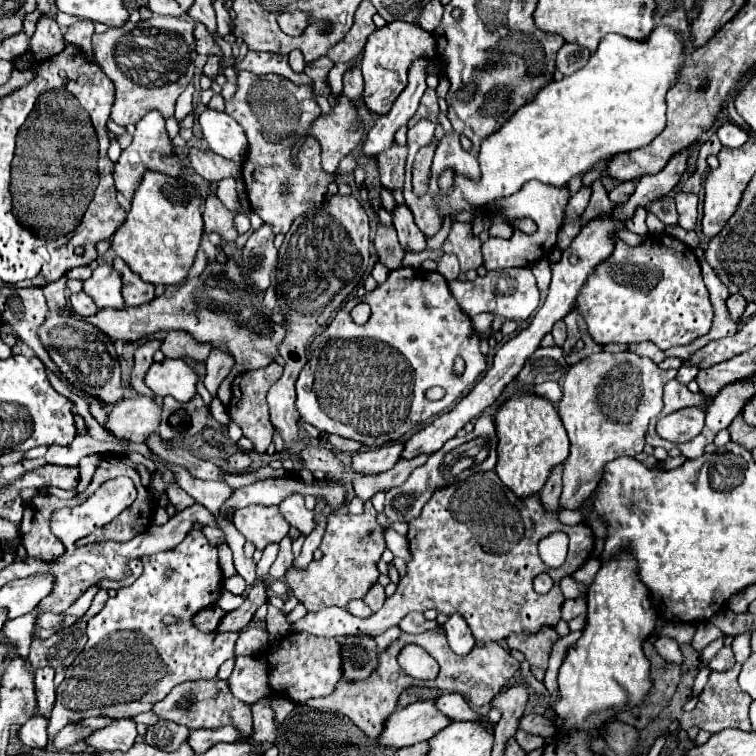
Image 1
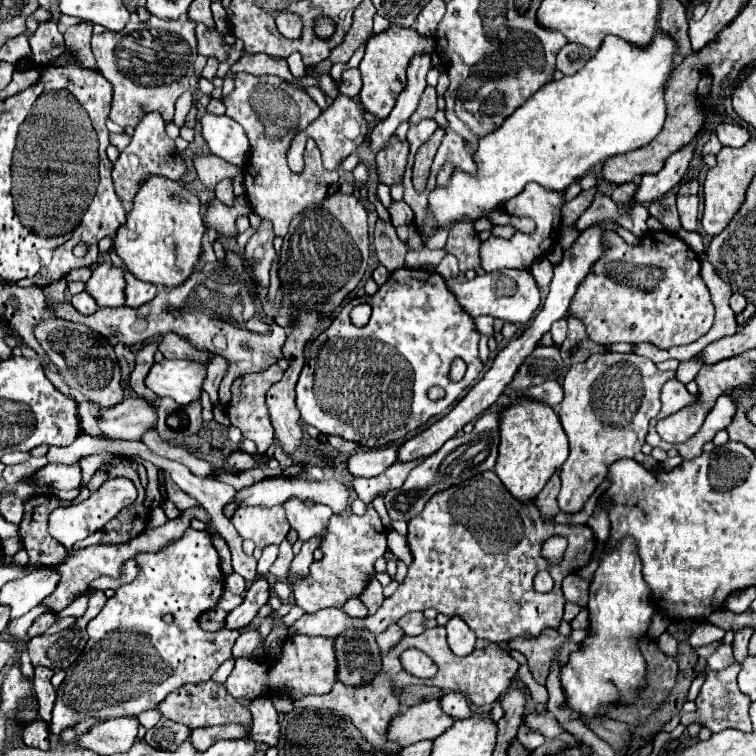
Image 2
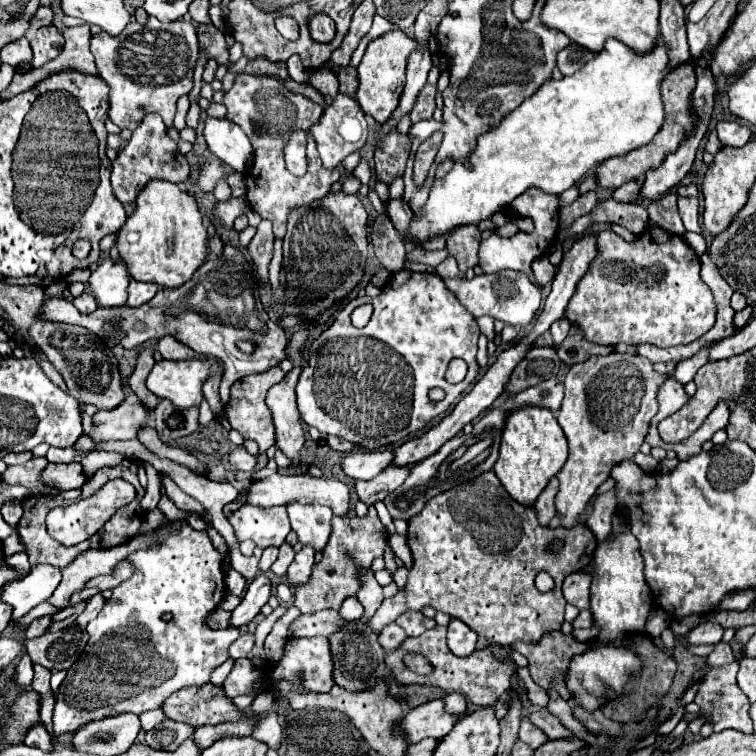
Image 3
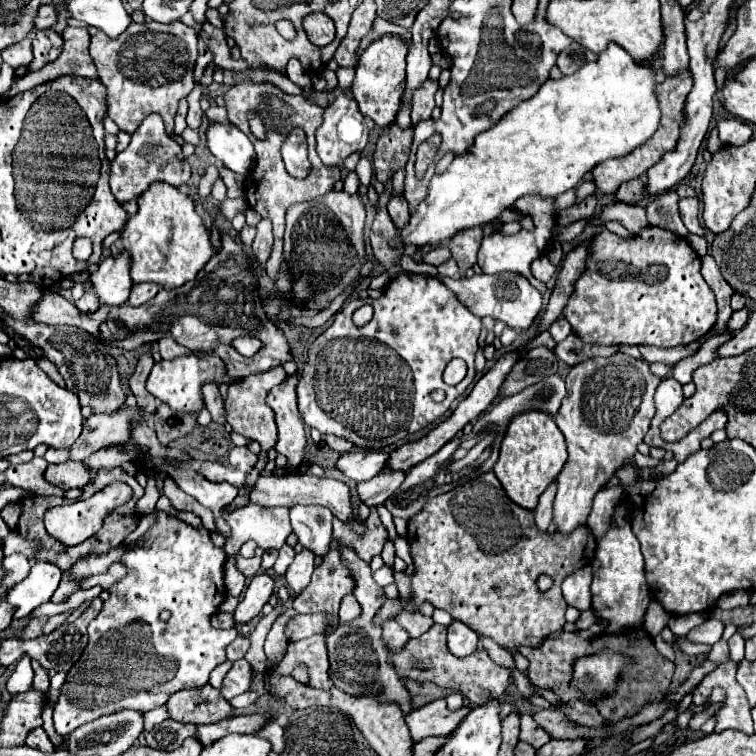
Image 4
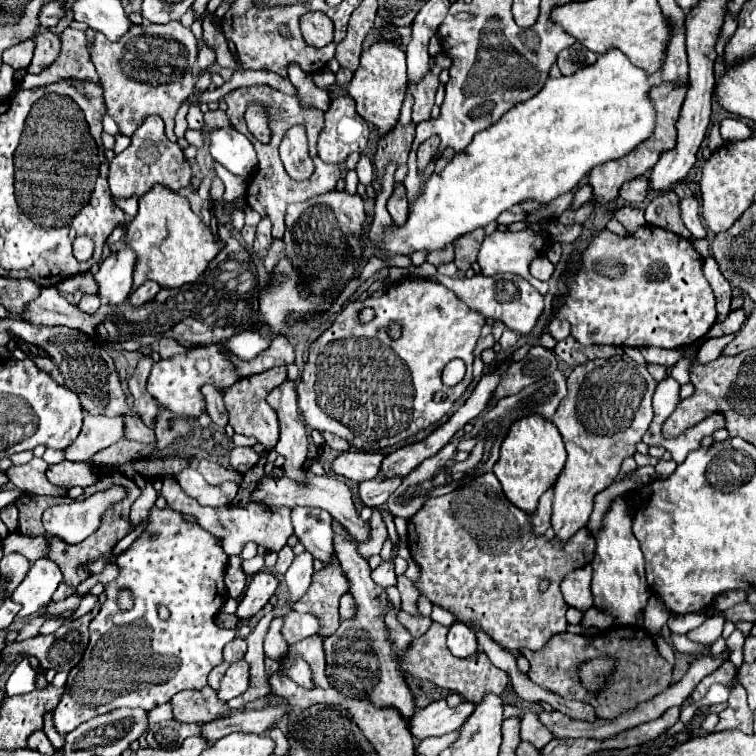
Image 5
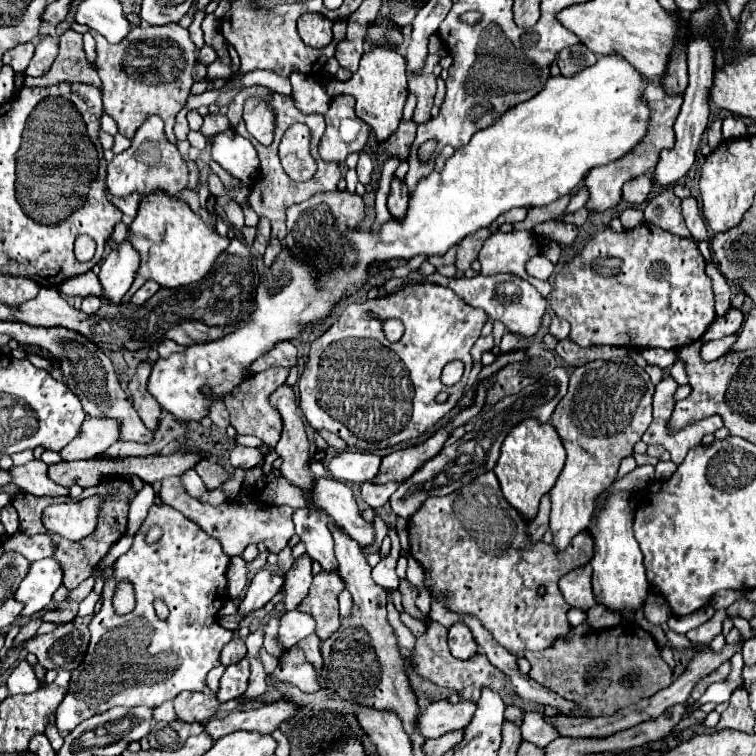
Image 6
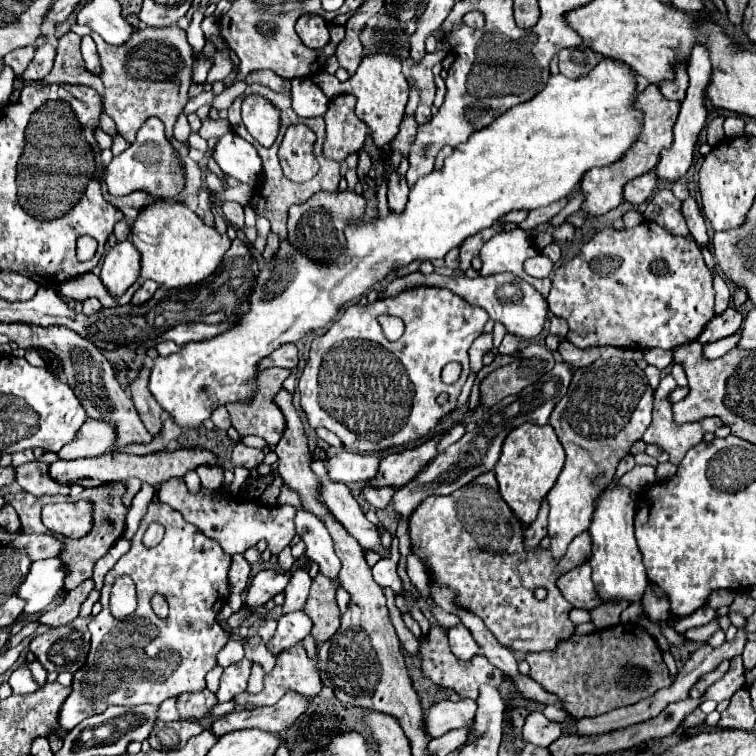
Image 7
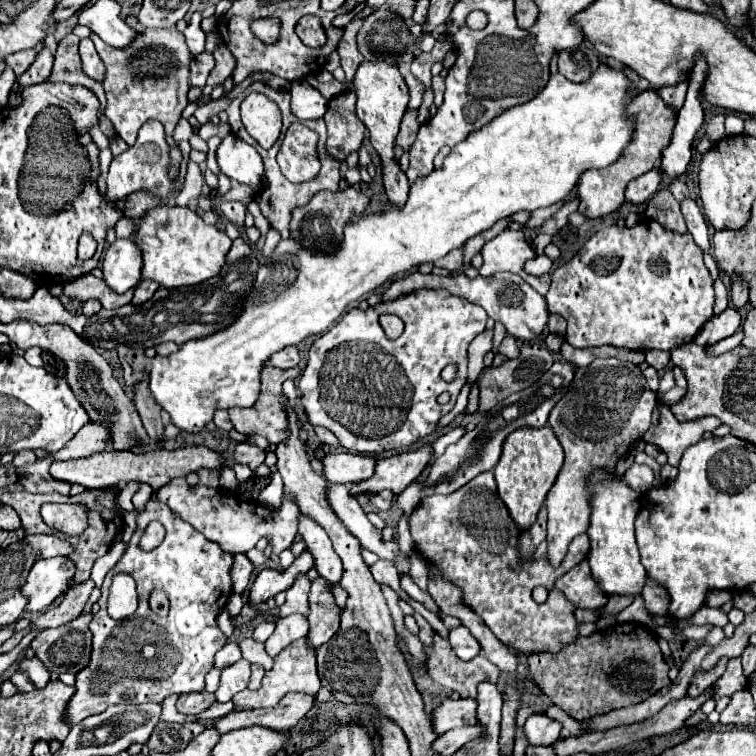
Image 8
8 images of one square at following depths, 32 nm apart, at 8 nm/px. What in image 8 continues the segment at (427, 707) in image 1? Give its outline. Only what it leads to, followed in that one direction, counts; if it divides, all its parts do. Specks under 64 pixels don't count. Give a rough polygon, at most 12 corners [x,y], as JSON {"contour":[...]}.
{"contour":[[472,698],[444,700],[432,714],[444,734],[478,724]]}

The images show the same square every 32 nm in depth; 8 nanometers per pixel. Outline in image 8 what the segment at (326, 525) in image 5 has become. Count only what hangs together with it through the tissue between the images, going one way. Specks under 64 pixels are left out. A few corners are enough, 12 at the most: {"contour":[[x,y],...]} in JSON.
{"contour":[[306,516],[298,530],[310,548],[316,570],[340,584],[342,562],[326,532]]}

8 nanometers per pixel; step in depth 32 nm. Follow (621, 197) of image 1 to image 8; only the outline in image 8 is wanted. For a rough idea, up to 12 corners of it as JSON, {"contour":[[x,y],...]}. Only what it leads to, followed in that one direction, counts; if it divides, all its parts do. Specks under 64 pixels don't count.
{"contour":[[660,168],[632,180],[626,188],[626,200],[646,202],[662,182]]}

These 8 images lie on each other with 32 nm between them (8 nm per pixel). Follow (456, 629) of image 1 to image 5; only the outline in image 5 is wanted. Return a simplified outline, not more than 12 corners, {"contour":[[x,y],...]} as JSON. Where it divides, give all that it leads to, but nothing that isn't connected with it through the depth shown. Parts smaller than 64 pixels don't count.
{"contour":[[454,622],[448,648],[456,658],[478,650],[474,632],[464,622]]}

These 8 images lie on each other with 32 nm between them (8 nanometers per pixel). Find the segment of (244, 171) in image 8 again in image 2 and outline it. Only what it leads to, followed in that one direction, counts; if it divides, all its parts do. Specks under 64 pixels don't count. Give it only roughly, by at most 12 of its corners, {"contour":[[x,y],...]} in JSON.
{"contour":[[204,114],[202,136],[212,154],[246,168],[250,142],[228,116]]}

